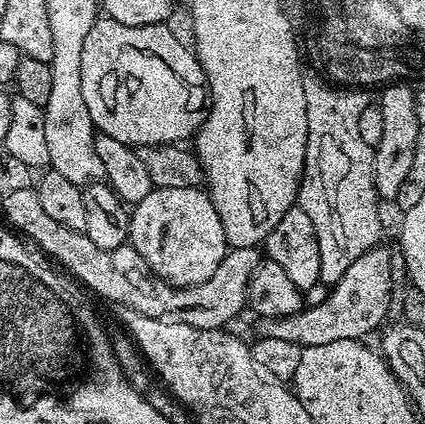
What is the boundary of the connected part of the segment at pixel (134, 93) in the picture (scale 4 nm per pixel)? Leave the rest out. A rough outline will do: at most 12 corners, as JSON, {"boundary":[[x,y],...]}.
{"boundary":[[97,18],[82,49],[92,126],[133,149],[183,144],[206,91],[162,56],[163,23]]}

